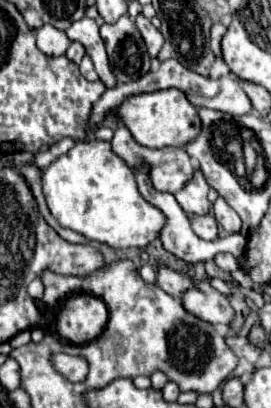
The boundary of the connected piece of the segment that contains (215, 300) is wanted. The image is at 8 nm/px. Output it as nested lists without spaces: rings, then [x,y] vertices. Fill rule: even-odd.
[[[194,282],[190,290],[182,292],[182,306],[210,324],[230,324],[234,318],[228,298],[216,292],[208,282]]]

